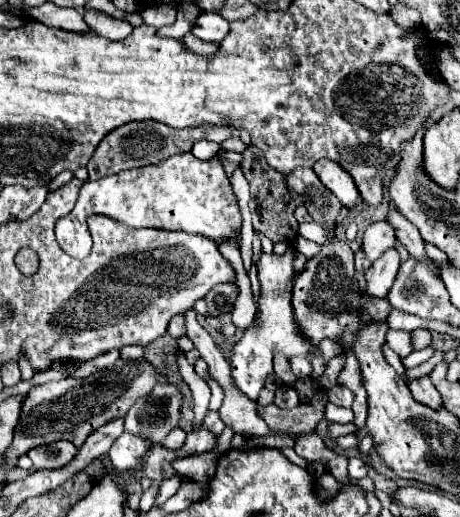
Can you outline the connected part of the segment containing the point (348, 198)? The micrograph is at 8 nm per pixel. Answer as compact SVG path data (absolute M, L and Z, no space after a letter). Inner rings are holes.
M319 160L315 166L313 166L315 174L319 176L319 180L339 198L339 202L343 206L351 206L357 202L359 198L359 190L357 190L357 184L355 180L349 176L349 172L345 172L341 168L341 164L333 162L333 160Z

